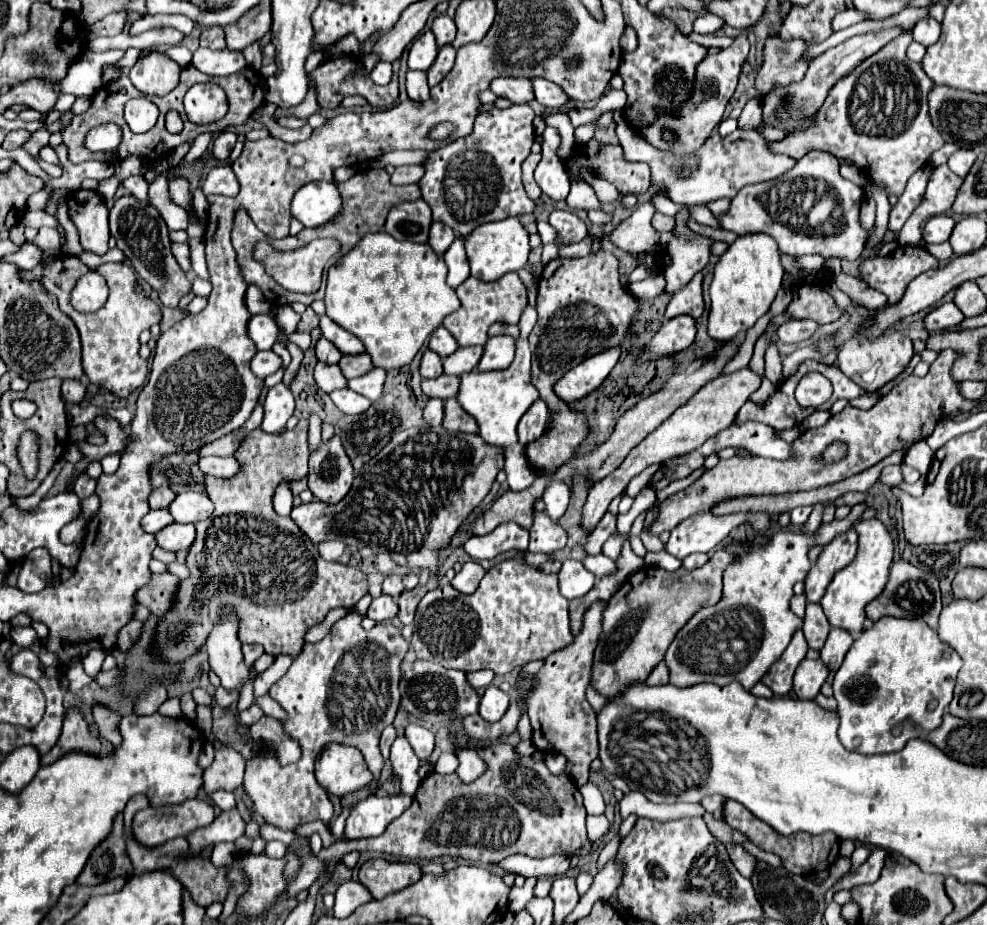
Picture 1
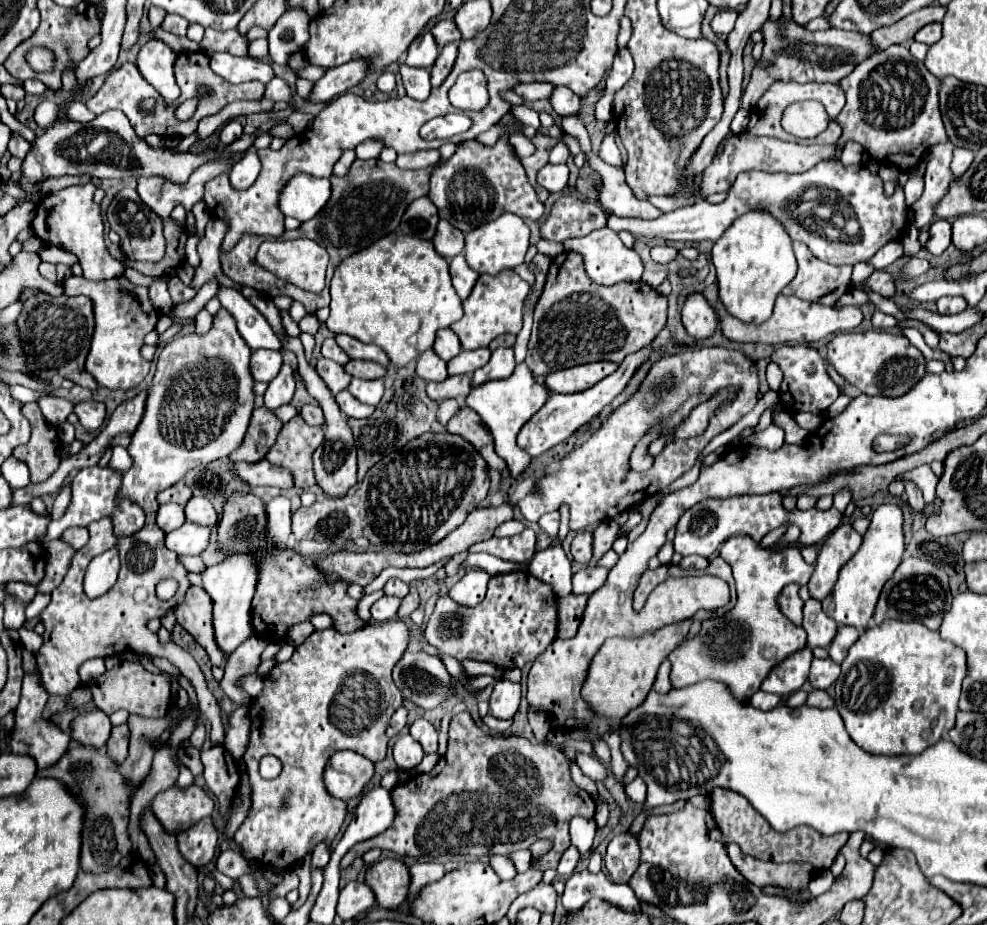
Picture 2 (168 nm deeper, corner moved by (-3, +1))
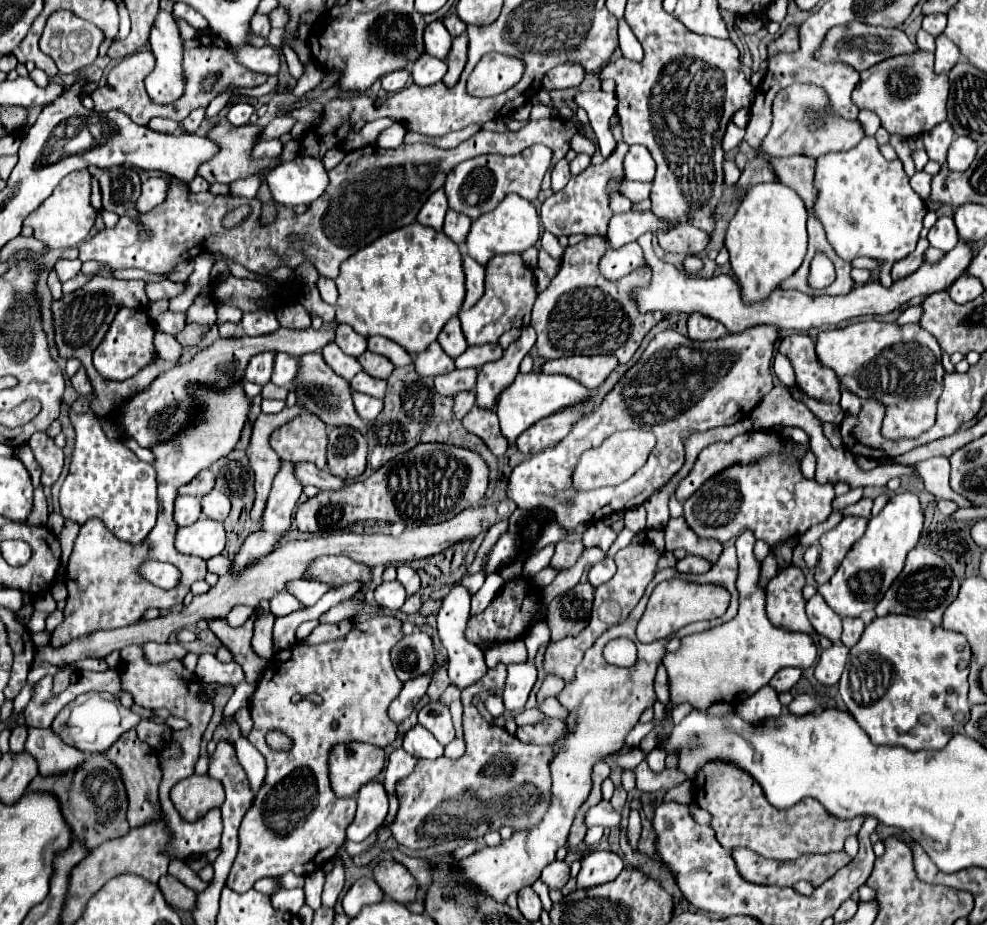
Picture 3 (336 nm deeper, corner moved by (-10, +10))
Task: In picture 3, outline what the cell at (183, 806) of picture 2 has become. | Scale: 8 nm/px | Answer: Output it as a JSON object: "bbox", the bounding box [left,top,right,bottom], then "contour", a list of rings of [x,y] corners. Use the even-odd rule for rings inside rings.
{"bbox":[171,776,225,822],"contour":[[[189,776],[171,788],[171,802],[187,822],[197,822],[211,808],[221,806],[225,792],[219,780],[209,776]]]}

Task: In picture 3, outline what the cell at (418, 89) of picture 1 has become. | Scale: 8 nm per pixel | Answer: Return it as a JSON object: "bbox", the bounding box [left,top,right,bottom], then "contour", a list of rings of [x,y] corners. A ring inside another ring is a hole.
{"bbox":[413,54,447,86],"contour":[[[423,54],[423,58],[419,58],[413,66],[413,80],[419,86],[431,86],[443,80],[447,72],[447,64],[445,60],[439,60],[435,56]]]}

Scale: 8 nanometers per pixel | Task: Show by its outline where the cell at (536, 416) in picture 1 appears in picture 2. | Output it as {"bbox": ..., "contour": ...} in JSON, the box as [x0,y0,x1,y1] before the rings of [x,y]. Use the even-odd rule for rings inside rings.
{"bbox":[518,345,652,457],"contour":[[[646,345],[642,349],[638,349],[636,353],[626,355],[626,359],[622,361],[622,365],[608,375],[606,379],[598,381],[594,387],[580,391],[580,393],[572,393],[572,395],[562,395],[562,393],[552,393],[550,399],[544,403],[544,407],[532,415],[532,419],[528,419],[528,423],[520,429],[518,433],[518,445],[522,449],[526,449],[532,457],[538,457],[540,453],[548,451],[550,447],[554,447],[560,441],[566,441],[578,427],[582,427],[584,423],[588,423],[590,419],[594,419],[616,395],[620,395],[628,381],[634,377],[634,373],[638,371],[638,367],[652,355],[652,345]]]}

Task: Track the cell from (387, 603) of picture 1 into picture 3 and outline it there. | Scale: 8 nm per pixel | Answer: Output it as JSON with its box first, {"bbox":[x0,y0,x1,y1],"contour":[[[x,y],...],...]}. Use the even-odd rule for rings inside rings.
{"bbox":[375,580,407,610],"contour":[[[397,580],[383,582],[381,586],[375,588],[375,602],[387,610],[399,610],[405,598],[407,598],[405,588]]]}

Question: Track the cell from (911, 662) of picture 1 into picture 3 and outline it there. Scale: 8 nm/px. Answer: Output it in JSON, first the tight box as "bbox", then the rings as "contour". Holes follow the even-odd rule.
{"bbox":[839,614,969,752],"contour":[[[887,614],[875,618],[861,640],[851,648],[843,676],[839,680],[841,698],[849,714],[859,722],[859,726],[869,734],[875,744],[903,746],[911,752],[917,750],[939,750],[961,732],[969,722],[969,700],[967,700],[967,674],[969,674],[969,642],[959,632],[947,632],[941,626],[933,626],[927,620],[905,616],[905,614]]]}

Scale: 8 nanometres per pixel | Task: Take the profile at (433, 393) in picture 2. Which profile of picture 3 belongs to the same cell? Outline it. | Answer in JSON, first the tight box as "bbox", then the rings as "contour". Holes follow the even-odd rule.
{"bbox":[435,368,477,396],"contour":[[[467,368],[467,370],[453,370],[449,374],[437,376],[435,378],[435,390],[441,396],[457,396],[459,392],[471,390],[477,380],[477,370]]]}

